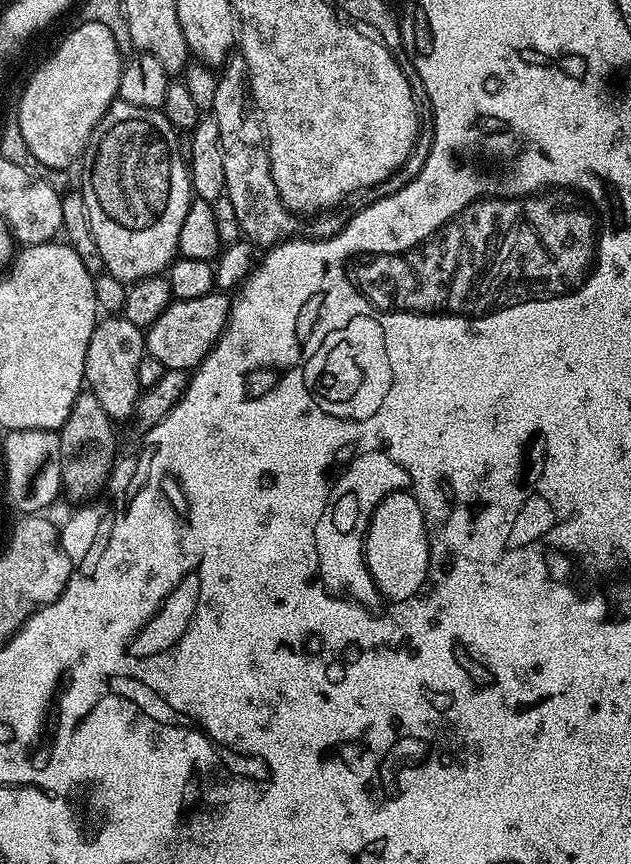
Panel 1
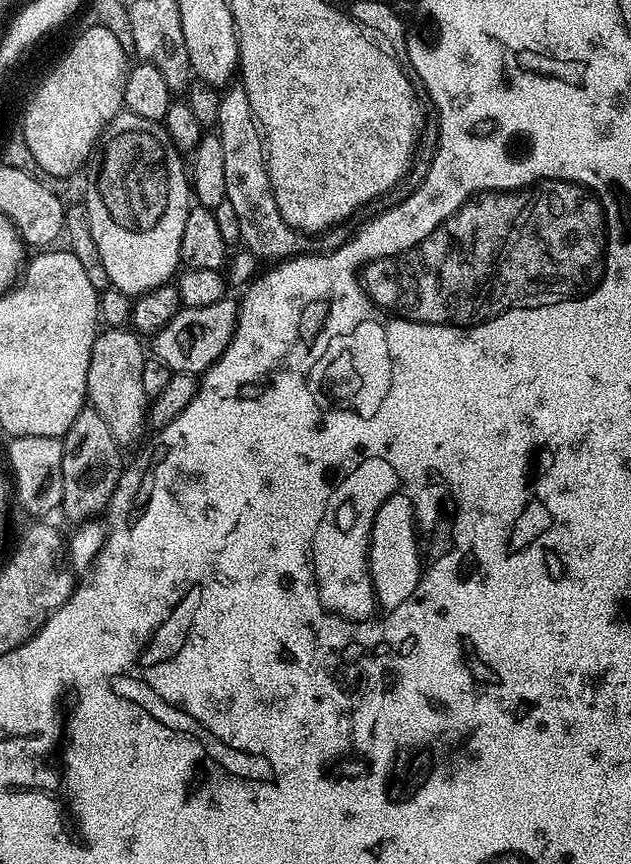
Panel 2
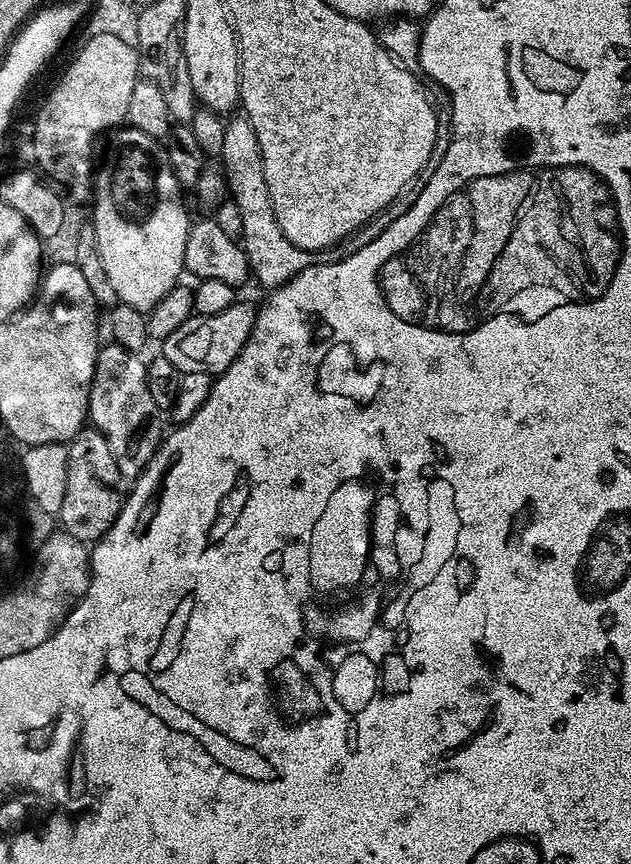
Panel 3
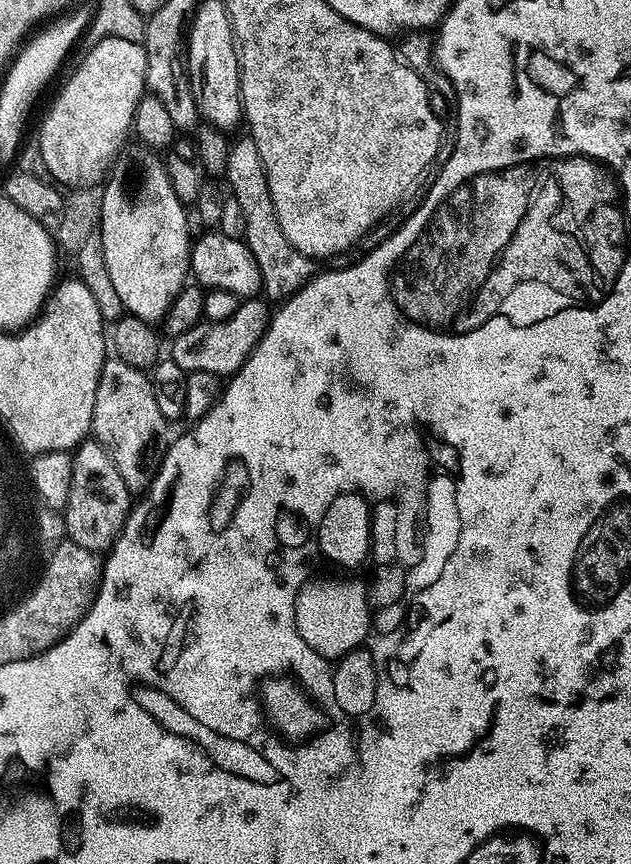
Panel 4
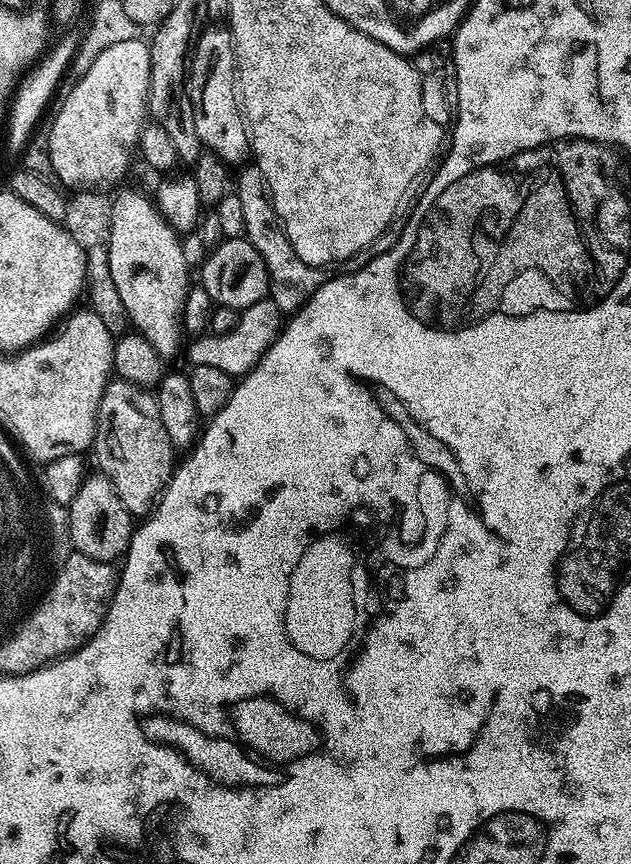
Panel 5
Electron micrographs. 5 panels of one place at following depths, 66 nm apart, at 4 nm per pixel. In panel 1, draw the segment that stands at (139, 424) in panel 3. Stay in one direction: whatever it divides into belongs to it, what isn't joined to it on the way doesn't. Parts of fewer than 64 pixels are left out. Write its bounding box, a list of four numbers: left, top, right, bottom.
[84,314,146,421]

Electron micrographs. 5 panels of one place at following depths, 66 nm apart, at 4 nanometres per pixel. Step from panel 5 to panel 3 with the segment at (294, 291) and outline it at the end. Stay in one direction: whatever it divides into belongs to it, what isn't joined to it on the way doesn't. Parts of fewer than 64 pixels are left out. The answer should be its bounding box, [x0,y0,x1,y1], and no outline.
[219,115,318,290]

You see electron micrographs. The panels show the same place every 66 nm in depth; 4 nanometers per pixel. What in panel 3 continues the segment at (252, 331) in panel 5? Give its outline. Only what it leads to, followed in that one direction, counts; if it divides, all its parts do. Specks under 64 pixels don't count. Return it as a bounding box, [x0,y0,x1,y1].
[162,298,257,374]

